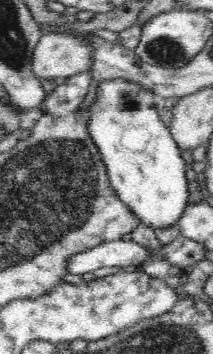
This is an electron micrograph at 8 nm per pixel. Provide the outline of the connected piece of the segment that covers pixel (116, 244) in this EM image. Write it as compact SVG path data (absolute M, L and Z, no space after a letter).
M116 240L100 242L98 247L72 255L67 259L68 273L82 276L84 273L92 273L100 267L118 266L122 269L127 265L140 267L150 258L150 252L132 240Z

